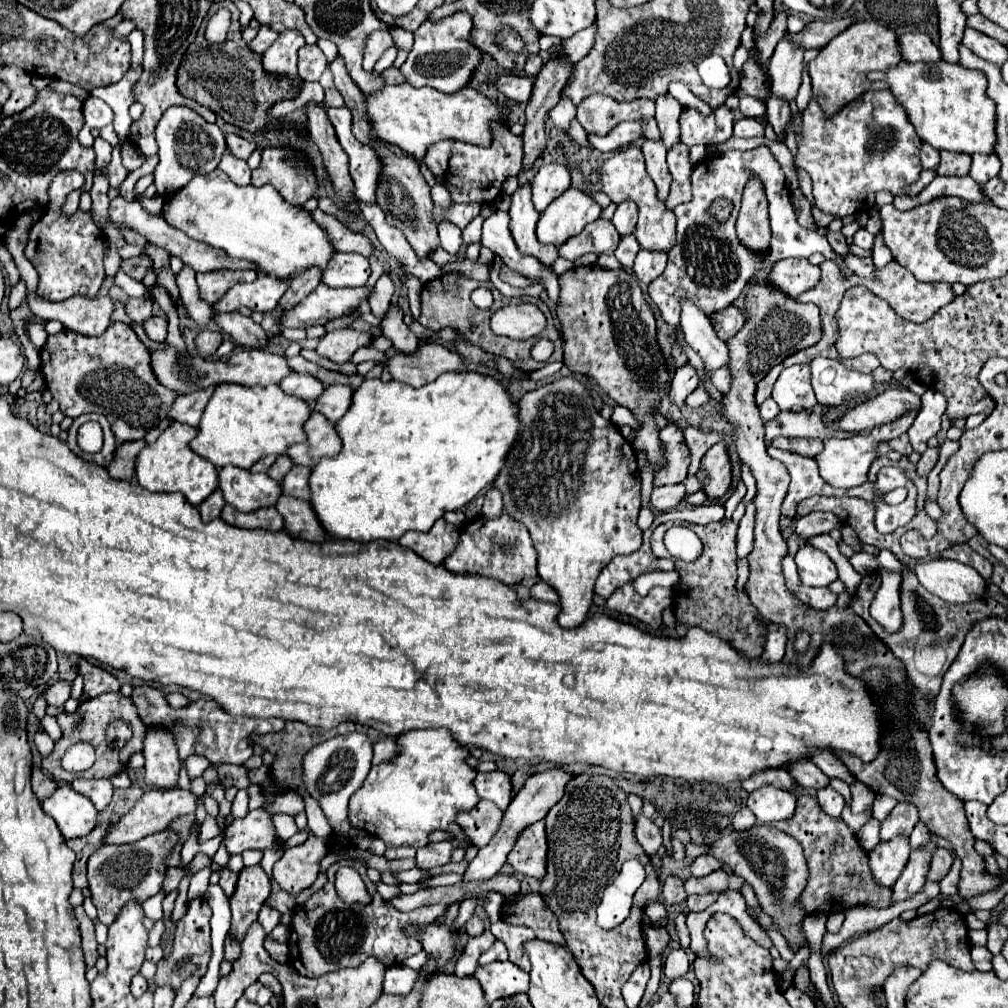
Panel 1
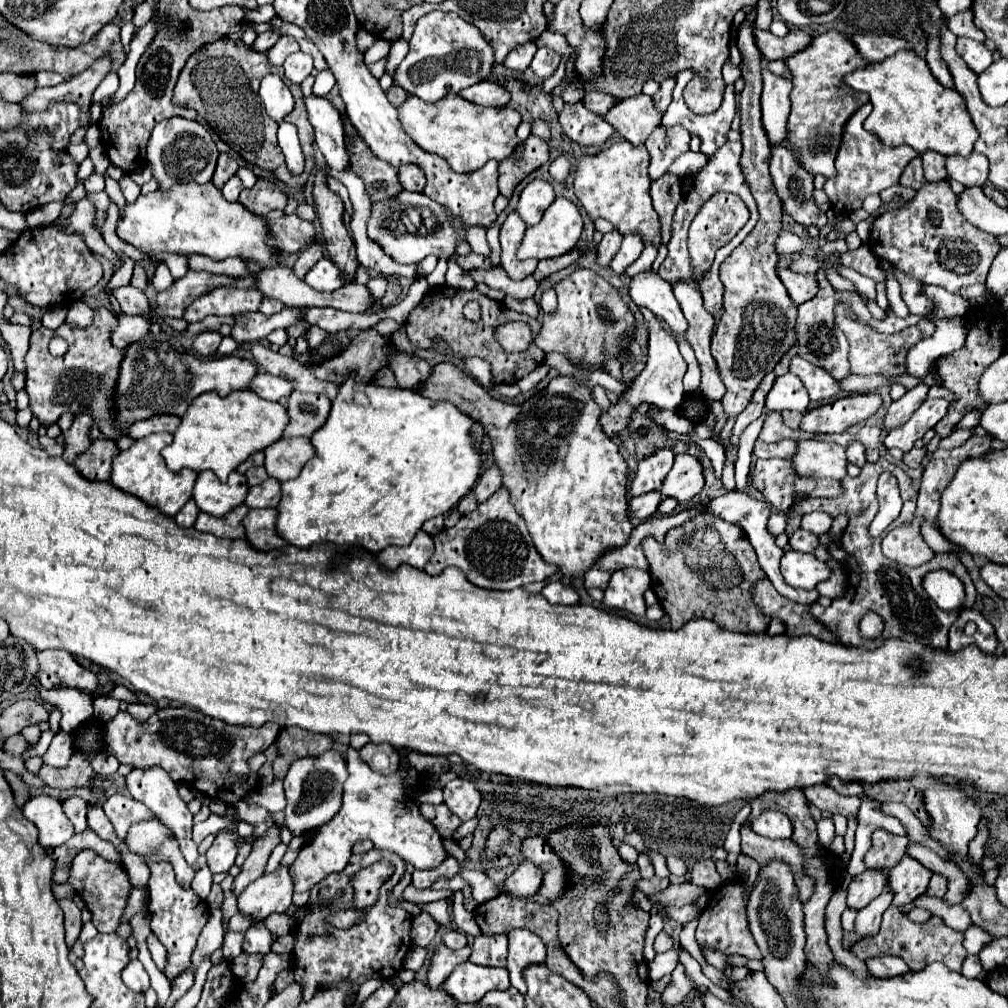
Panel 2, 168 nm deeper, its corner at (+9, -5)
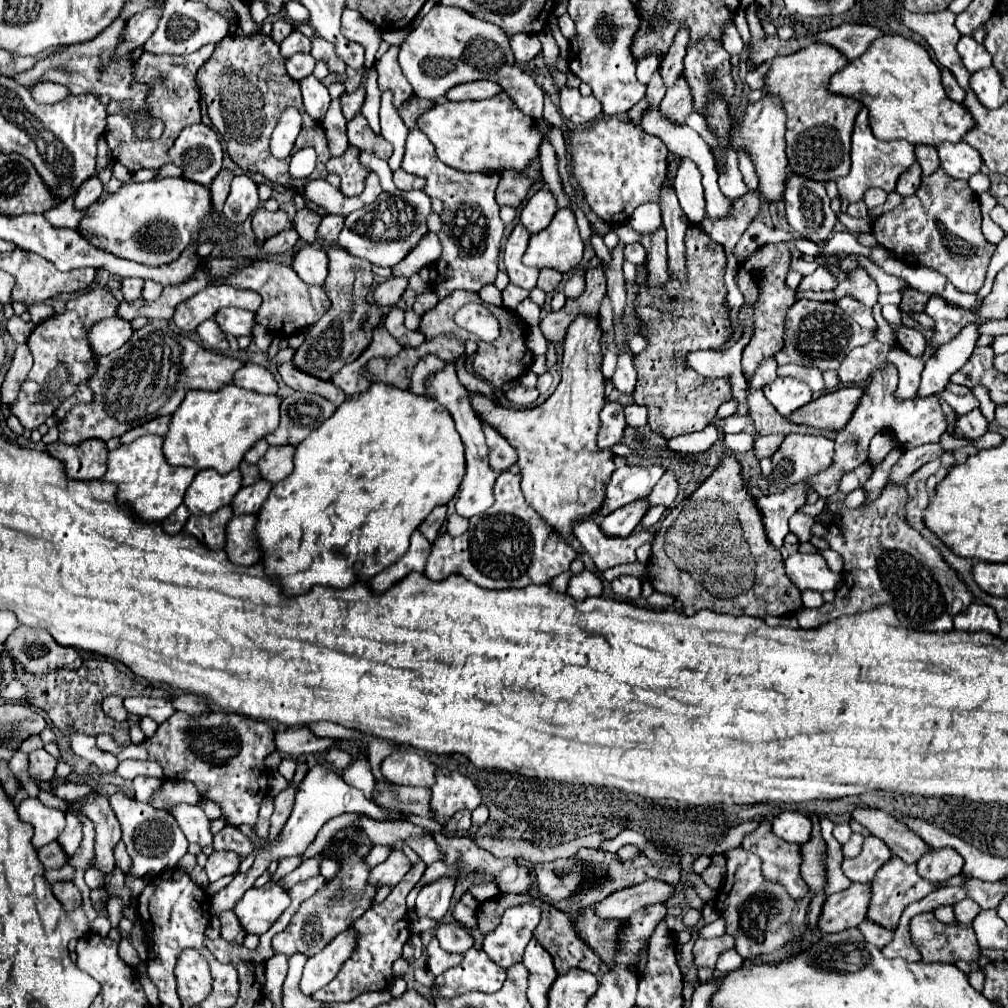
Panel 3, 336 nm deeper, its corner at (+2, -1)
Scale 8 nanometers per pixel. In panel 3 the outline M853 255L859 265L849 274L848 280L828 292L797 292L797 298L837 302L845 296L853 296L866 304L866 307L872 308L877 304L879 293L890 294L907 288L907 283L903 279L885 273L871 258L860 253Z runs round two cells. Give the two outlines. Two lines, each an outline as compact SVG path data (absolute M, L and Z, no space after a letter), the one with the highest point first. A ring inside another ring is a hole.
M854 253L853 255L856 263L863 267L868 275L870 275L871 279L875 281L880 294L890 294L902 288L907 288L907 283L904 282L903 279L885 273L883 269L880 269L880 267L874 264L871 258L865 257L865 255L861 255L860 253Z
M857 266L855 270L849 274L848 280L839 284L832 291L828 292L797 292L797 298L809 298L812 300L825 300L828 302L837 302L845 296L853 296L859 299L866 307L872 308L877 304L879 295L878 286L870 275L861 266Z

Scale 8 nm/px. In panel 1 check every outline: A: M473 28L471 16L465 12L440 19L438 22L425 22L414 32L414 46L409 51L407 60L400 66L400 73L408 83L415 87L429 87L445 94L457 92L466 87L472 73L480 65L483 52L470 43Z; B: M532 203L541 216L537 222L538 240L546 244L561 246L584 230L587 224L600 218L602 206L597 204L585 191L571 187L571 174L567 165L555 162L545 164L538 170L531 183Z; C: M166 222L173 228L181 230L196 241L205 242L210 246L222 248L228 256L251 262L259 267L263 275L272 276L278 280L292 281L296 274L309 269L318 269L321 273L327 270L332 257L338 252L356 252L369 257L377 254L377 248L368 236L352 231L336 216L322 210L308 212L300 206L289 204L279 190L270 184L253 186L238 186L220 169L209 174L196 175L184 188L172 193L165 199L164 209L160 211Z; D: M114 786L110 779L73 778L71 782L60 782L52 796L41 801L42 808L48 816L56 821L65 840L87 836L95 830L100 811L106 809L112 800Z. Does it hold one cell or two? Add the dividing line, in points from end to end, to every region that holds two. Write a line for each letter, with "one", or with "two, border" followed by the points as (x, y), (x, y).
A: one
B: two, border (570, 187), (558, 195), (541, 212)
C: two, border (310, 212), (311, 217), (325, 231), (337, 250)
D: two, border (70, 782), (85, 795), (99, 811)

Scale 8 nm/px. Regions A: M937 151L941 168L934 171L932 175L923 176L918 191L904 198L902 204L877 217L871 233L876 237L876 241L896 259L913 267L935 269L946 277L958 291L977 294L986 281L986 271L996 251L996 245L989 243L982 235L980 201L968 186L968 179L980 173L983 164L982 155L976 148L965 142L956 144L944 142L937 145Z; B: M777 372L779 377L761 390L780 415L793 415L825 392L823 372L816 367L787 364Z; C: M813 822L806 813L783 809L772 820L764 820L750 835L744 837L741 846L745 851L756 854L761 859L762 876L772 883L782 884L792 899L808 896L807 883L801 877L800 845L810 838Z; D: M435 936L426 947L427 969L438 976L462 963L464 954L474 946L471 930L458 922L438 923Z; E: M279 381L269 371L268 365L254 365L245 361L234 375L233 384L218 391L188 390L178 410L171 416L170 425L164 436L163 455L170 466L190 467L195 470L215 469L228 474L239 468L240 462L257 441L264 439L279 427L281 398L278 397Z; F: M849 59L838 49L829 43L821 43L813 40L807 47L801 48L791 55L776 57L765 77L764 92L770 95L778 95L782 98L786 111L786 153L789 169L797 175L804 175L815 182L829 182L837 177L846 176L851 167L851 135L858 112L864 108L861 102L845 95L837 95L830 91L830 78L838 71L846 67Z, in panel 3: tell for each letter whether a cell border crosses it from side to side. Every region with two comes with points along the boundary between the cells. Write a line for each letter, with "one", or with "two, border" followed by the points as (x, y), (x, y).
A: two, border (940, 168), (951, 177), (967, 180)
B: two, border (779, 376), (789, 375), (798, 378), (809, 387), (814, 396)
C: two, border (770, 820), (771, 830), (774, 833), (799, 846)
D: two, border (435, 936), (443, 949), (463, 954)
E: two, border (233, 384), (257, 392), (276, 394)
F: one

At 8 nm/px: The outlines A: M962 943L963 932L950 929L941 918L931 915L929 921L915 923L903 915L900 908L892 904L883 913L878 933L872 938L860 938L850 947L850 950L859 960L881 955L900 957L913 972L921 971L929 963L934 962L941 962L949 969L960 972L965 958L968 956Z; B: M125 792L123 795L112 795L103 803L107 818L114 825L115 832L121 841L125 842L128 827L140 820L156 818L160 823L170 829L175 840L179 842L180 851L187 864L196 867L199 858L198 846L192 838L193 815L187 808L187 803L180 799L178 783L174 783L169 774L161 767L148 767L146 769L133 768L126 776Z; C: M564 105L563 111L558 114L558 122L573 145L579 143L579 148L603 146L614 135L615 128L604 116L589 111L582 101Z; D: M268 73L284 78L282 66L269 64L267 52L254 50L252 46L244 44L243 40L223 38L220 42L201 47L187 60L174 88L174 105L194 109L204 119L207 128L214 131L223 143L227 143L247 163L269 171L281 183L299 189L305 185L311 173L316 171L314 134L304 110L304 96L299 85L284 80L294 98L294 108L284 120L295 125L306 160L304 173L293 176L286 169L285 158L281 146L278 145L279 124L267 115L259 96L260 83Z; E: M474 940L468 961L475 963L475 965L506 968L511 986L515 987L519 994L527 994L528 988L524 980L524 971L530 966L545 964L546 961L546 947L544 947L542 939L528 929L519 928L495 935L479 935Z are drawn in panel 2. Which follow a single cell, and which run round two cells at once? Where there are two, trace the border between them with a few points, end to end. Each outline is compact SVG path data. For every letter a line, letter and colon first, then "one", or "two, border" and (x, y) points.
A: one
B: two, border (124, 792), (138, 800), (154, 817)
C: one
D: one
E: two, border (508, 932), (507, 950), (506, 967)

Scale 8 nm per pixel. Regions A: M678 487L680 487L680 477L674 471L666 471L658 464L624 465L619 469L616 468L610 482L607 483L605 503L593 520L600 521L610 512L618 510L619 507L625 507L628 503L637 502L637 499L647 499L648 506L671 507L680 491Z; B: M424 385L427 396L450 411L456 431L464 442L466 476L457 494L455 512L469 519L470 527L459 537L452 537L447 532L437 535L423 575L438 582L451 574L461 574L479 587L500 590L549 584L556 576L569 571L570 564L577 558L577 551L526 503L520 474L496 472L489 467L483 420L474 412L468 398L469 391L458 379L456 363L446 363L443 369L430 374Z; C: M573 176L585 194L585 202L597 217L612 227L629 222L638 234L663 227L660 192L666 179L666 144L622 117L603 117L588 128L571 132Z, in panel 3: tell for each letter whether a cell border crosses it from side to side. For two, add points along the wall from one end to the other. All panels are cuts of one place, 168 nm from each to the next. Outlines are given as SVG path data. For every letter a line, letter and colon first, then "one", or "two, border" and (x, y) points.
A: two, border (666, 471), (652, 487), (646, 498)
B: two, border (501, 472), (493, 483), (493, 503), (480, 514), (474, 514), (470, 519)
C: two, border (658, 202), (649, 201), (639, 205), (632, 212), (628, 219), (629, 221)

